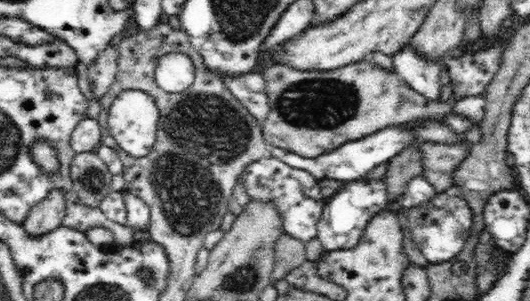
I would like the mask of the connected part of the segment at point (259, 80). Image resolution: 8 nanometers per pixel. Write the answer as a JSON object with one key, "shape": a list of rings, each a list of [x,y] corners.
{"shape":[[[251,71],[245,75],[221,75],[223,84],[240,100],[240,104],[252,112],[257,122],[263,122],[269,114],[265,79],[259,71]]]}

